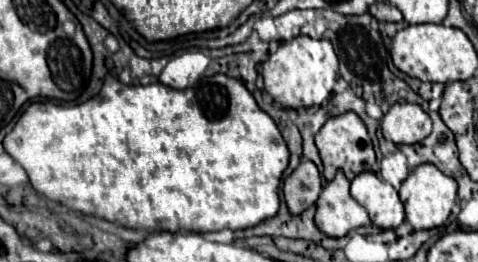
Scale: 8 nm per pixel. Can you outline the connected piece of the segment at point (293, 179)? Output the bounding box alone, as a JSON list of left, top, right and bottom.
[282,158,322,216]

